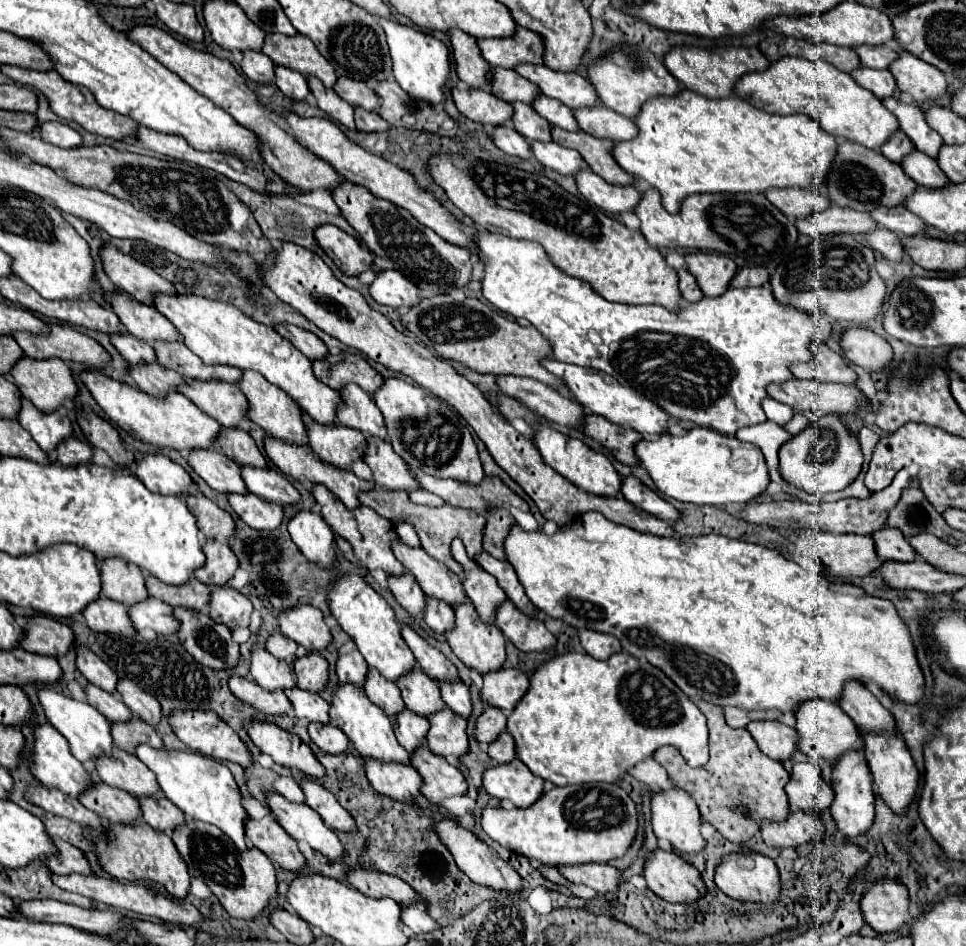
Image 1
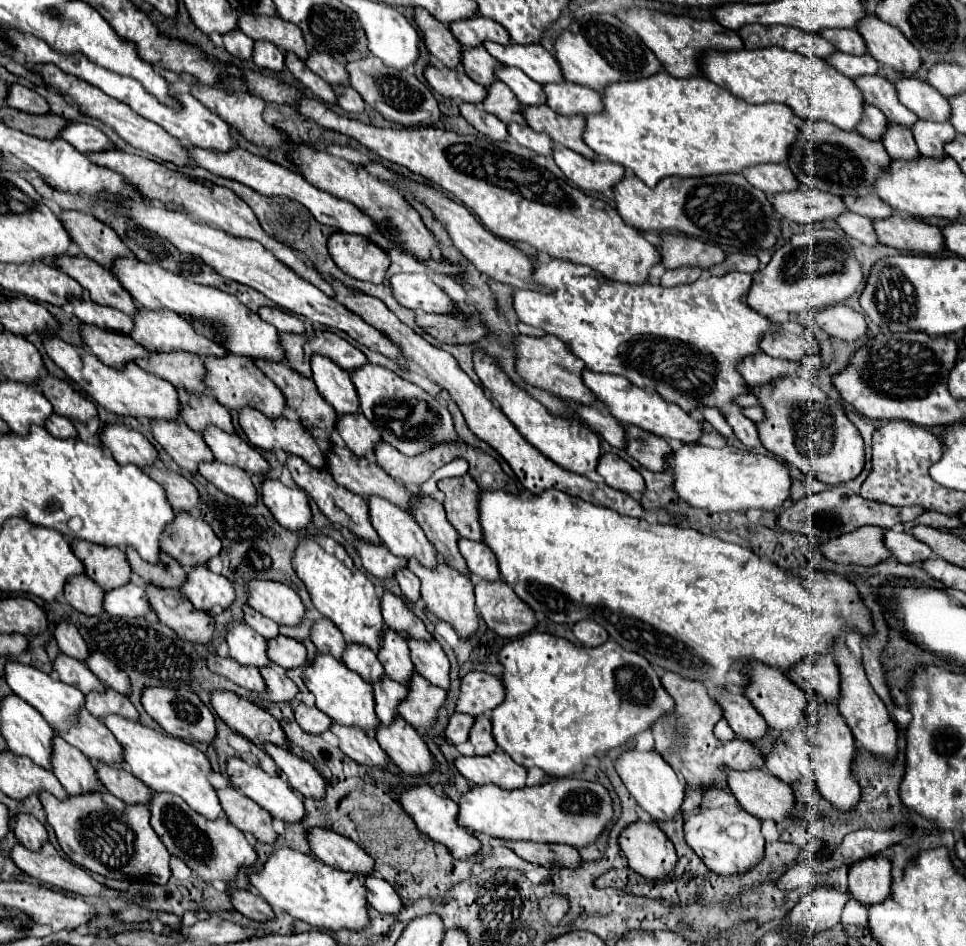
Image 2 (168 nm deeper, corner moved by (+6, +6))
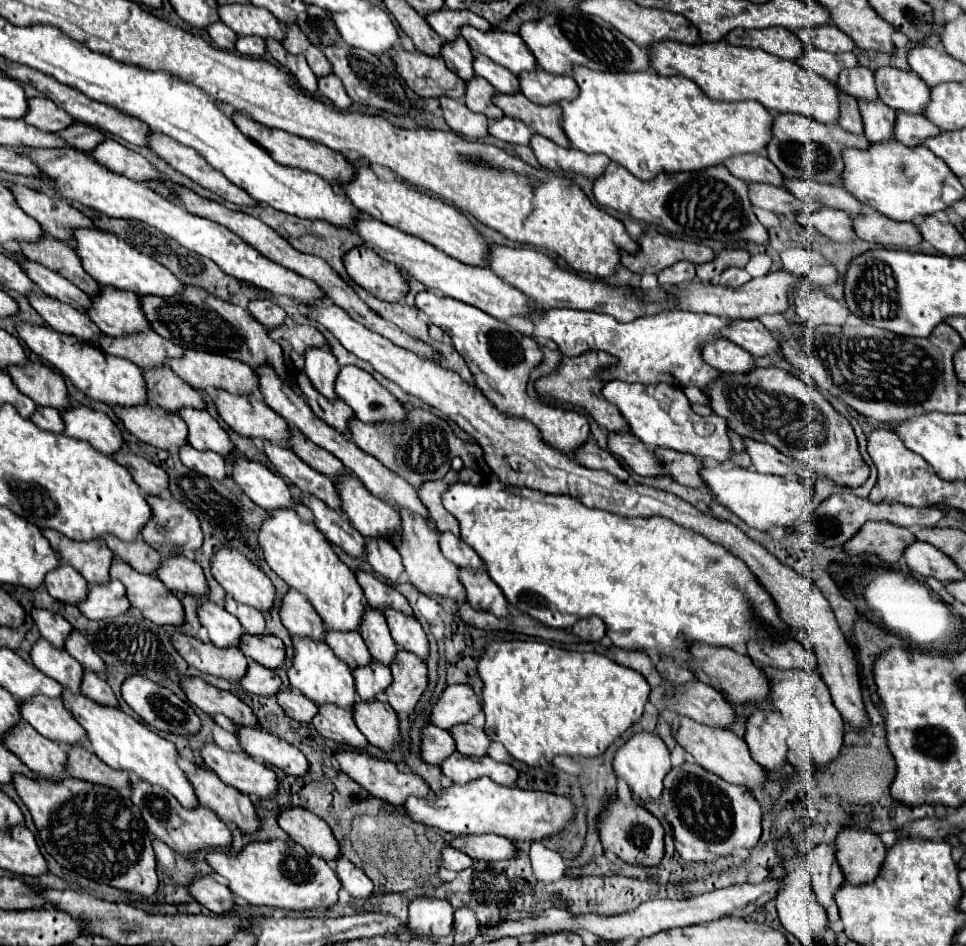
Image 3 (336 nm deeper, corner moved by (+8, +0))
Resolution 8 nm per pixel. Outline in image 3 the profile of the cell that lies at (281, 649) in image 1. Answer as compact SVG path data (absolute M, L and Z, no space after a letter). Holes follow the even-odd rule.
M231 597L225 599L225 609L239 619L239 623L245 627L245 631L249 635L263 635L263 633L267 633L265 619L263 619L261 611L257 611L257 609L249 607L249 605L243 605L243 603L235 603Z

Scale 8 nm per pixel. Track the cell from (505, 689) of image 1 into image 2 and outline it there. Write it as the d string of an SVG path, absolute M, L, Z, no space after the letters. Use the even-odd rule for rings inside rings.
M471 671L461 679L461 693L455 711L477 717L487 709L495 709L503 701L503 693L505 691L499 677L483 671Z

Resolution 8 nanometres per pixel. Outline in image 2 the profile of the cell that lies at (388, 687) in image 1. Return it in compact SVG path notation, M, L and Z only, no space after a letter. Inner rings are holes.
M347 643L345 651L343 651L343 663L359 673L365 681L373 683L377 677L383 675L381 663L377 659L377 653L373 649L367 649L365 645L357 645L357 643Z

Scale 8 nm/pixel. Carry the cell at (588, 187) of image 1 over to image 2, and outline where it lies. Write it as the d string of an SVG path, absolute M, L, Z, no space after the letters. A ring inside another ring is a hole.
M561 145L553 147L553 159L563 175L583 191L605 193L625 177L625 169L621 165L603 159L581 157L579 153Z

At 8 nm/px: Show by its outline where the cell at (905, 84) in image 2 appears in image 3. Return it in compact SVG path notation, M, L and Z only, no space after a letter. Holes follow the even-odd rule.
M883 67L875 71L877 91L885 105L895 111L923 115L929 103L929 87L913 71Z

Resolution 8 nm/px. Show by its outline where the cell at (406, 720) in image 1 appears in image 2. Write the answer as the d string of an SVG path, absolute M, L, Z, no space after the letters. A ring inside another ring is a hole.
M383 675L379 681L371 683L373 695L375 695L375 713L383 725L389 725L393 717L397 715L397 705L405 699L405 685L389 679Z

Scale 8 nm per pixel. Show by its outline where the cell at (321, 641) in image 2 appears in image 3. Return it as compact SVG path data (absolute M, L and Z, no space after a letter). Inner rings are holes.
M295 589L283 597L281 605L281 621L291 635L303 635L315 641L323 641L325 623L313 605Z

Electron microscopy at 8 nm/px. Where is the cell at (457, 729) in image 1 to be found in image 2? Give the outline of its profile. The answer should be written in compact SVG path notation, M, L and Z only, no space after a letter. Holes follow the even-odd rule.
M413 671L409 677L409 693L405 701L399 703L397 713L415 729L427 729L435 723L437 709L445 703L445 695L445 689L431 685L425 677Z

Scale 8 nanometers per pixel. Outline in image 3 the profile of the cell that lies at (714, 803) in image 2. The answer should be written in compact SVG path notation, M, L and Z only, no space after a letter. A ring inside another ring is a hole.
M683 763L681 767L673 767L669 771L669 775L665 777L663 805L667 807L665 817L673 827L675 849L685 861L715 861L719 857L731 855L735 849L753 849L761 839L761 807L755 797L743 791L743 787L725 783L697 763Z

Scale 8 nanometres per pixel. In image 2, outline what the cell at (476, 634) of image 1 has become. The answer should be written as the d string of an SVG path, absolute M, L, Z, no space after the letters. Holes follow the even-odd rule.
M415 557L409 559L407 567L421 581L421 599L423 599L425 607L435 617L449 621L461 637L465 637L465 639L471 637L477 631L477 627L479 627L479 613L477 613L477 607L475 607L475 595L473 595L473 581L471 581L471 577L465 575L465 573L459 573L453 567L449 567L443 557L437 557L437 565L433 569L421 565Z

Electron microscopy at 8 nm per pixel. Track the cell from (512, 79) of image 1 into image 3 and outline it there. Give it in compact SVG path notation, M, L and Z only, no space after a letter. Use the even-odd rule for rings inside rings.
M459 37L455 43L445 43L441 57L445 59L447 67L453 69L463 81L473 79L473 51L471 47L467 47L467 43Z

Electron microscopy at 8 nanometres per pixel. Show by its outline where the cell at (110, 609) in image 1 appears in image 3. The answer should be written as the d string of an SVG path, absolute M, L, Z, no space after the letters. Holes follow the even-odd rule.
M61 565L57 571L47 573L45 585L51 597L75 607L81 603L81 599L87 599L89 591L89 583L71 565Z

